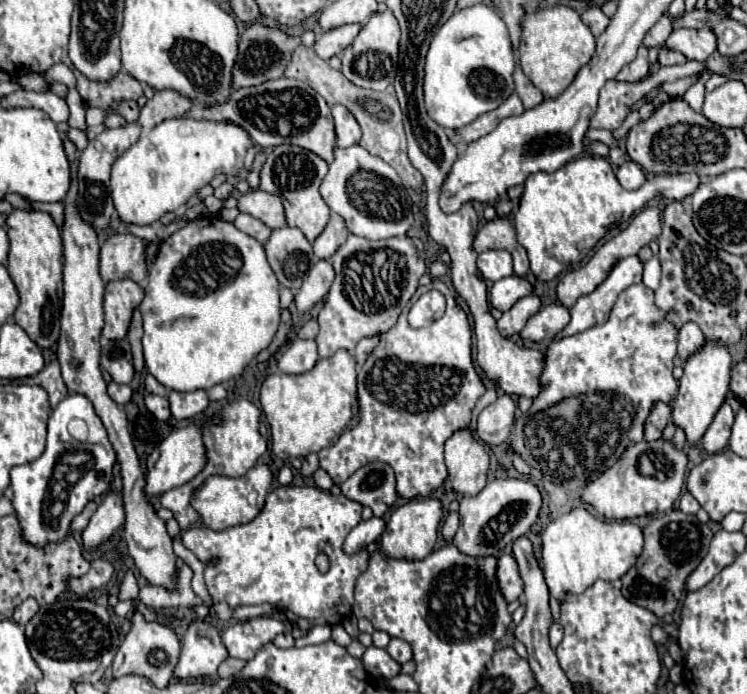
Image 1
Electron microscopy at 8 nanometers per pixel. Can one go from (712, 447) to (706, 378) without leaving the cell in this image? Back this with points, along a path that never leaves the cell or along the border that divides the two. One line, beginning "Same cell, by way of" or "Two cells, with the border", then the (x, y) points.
Two cells, with the border (700, 447), (702, 437), (706, 434), (707, 428), (710, 427), (711, 420), (714, 420), (716, 413), (718, 413), (718, 409), (725, 402)

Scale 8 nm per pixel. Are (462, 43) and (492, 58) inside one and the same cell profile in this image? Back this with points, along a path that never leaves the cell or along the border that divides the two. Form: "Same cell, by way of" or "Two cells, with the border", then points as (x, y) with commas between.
Same cell, by way of (478, 53)

